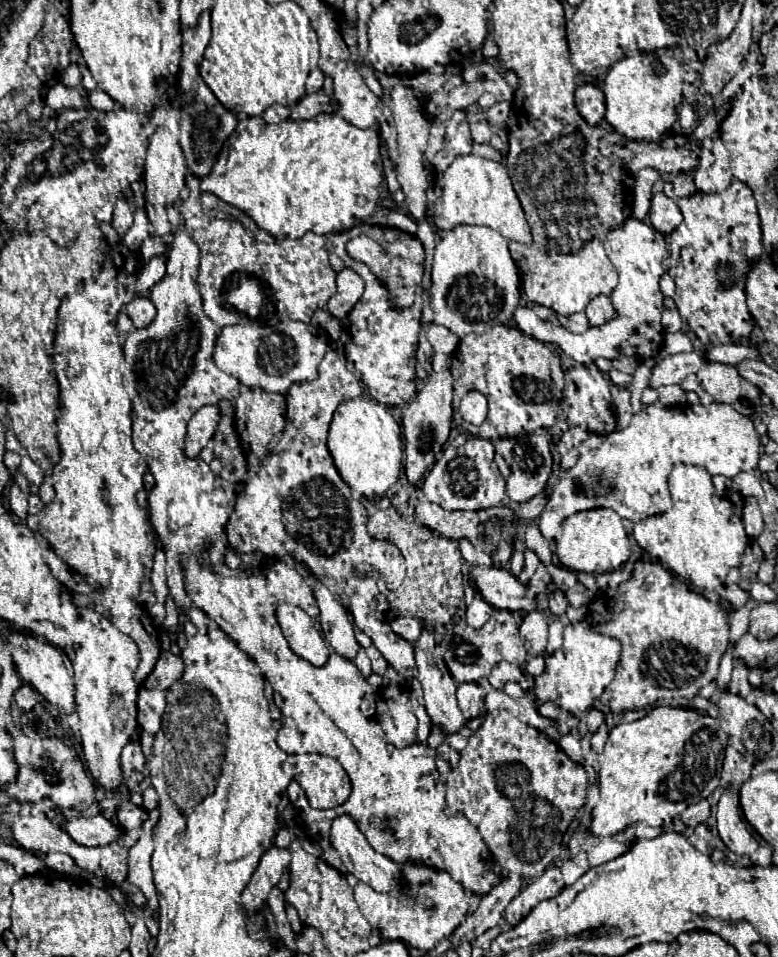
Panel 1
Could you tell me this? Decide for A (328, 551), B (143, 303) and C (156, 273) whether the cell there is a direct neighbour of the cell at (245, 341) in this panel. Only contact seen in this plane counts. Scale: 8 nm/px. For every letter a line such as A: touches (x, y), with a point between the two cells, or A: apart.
A: touches (313, 378)
B: apart
C: apart

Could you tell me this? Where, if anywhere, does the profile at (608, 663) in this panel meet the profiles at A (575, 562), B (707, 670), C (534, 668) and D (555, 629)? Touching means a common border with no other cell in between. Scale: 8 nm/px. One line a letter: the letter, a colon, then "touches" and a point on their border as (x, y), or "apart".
A: apart
B: touches (619, 658)
C: touches (544, 667)
D: touches (561, 643)

